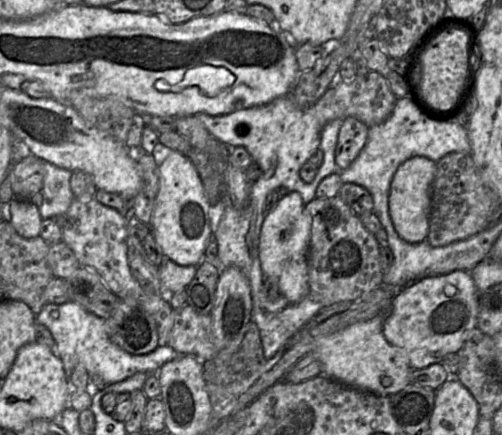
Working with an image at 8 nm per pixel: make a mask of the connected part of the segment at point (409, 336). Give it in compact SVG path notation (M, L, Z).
M468 271L423 277L403 287L393 298L383 319L383 334L391 345L405 352L413 370L426 368L442 362L450 353L459 352L470 331L477 327L478 304L479 293Z

